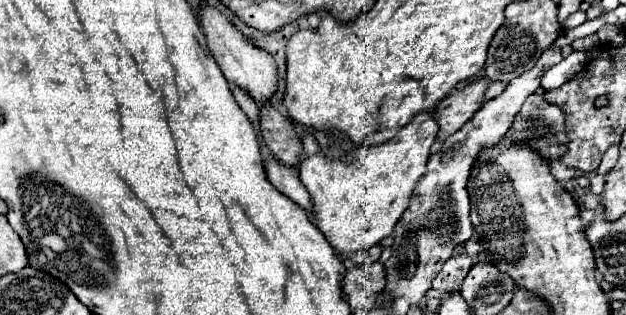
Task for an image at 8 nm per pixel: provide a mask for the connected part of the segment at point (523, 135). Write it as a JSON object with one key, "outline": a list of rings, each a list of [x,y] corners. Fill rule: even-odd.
{"outline":[[[530,95],[524,103],[524,107],[520,109],[520,113],[516,115],[516,119],[512,121],[512,127],[508,129],[506,135],[508,141],[512,143],[522,143],[524,147],[534,149],[542,159],[546,161],[554,161],[564,157],[564,151],[568,149],[568,131],[566,131],[566,115],[562,111],[562,107],[550,105],[548,101],[542,99],[542,95]]]}

